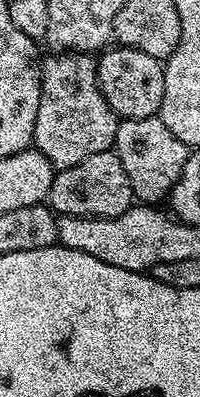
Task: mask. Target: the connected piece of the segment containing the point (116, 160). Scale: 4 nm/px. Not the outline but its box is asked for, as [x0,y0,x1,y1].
[46,149,133,217]

